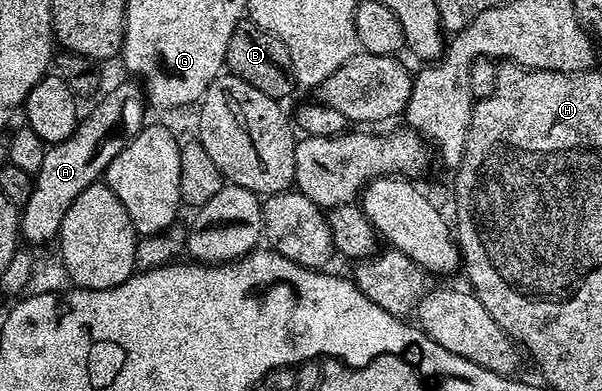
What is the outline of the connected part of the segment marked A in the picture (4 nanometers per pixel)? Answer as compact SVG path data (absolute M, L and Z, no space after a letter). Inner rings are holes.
M135 81L129 82L133 83L121 83L110 95L103 96L90 109L89 116L86 119L84 116L78 122L76 129L71 133L71 137L67 137L67 141L46 146L43 165L39 165L33 180L31 197L23 204L23 210L19 215L19 235L26 244L37 248L43 246L44 243L51 242L52 239L54 242L61 234L63 217L67 217L67 209L71 209L75 197L79 197L79 193L83 193L83 189L87 189L93 183L98 182L111 165L111 161L115 161L117 154L138 135L142 127L146 126L147 100L142 86Z

